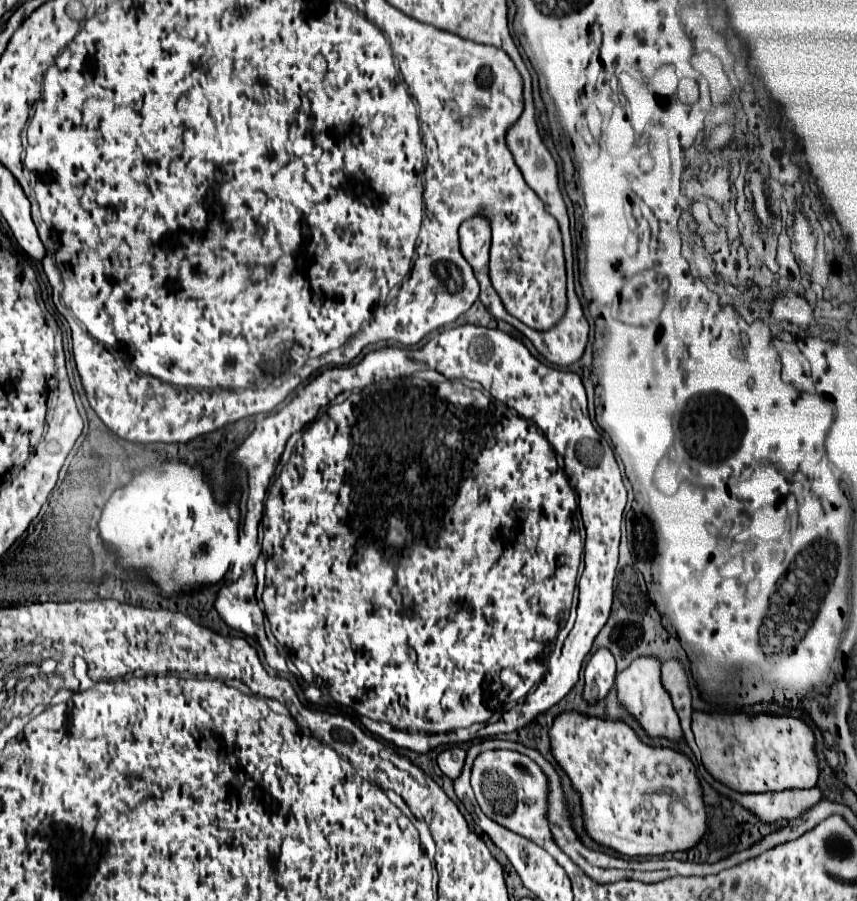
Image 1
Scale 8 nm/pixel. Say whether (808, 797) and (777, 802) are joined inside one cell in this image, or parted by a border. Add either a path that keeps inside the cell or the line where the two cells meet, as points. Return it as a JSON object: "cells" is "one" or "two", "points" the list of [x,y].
{"cells":"one","points":[[793,801]]}

